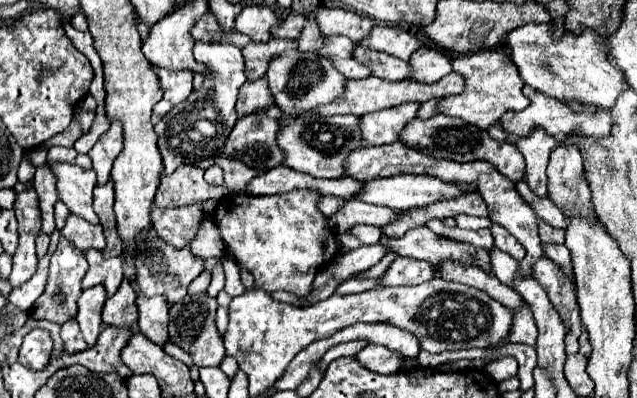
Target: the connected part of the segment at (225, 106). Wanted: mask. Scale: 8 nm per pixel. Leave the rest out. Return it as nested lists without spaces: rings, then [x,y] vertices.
[[[196,42],[194,58],[196,58],[196,62],[208,66],[208,76],[204,80],[204,86],[200,90],[194,90],[188,96],[188,100],[182,104],[192,106],[192,102],[200,102],[200,98],[204,98],[204,102],[212,102],[212,106],[216,106],[216,110],[220,110],[220,114],[224,114],[224,118],[236,118],[234,106],[236,106],[238,90],[246,82],[244,58],[242,58],[240,48],[236,48],[232,44],[218,44],[218,42]]]

